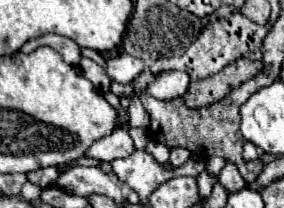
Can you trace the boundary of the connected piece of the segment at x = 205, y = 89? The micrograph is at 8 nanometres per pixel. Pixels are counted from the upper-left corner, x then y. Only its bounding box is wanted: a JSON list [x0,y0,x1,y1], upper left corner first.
[184,58,264,108]

